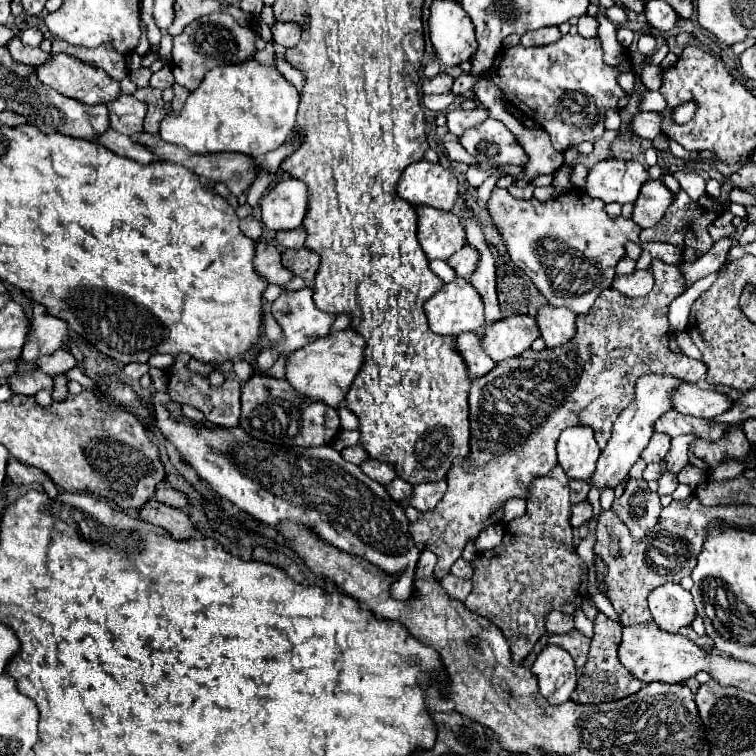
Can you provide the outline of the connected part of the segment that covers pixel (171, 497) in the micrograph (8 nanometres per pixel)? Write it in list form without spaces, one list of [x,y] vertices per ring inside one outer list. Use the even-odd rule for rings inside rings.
[[[158,484],[158,488],[156,488],[156,496],[154,496],[158,502],[166,502],[166,504],[170,504],[170,506],[176,506],[176,508],[188,508],[188,500],[186,500],[186,496],[182,494],[182,492],[178,492],[178,490],[174,490],[172,486],[168,486],[168,484]]]

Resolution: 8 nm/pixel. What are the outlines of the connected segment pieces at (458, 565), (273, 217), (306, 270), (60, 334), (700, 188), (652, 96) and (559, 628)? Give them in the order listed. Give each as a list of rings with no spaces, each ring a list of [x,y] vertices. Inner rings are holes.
[[[460,558],[460,560],[456,560],[456,562],[452,564],[450,574],[458,576],[458,578],[464,578],[464,580],[470,580],[470,578],[472,578],[472,566],[470,566],[470,562],[466,562],[466,560]]]
[[[282,178],[260,202],[262,224],[268,230],[294,230],[302,226],[308,206],[308,190],[300,180]]]
[[[302,248],[302,250],[284,250],[282,264],[290,272],[294,272],[294,276],[300,276],[308,284],[312,284],[314,276],[316,276],[316,270],[320,266],[320,258],[318,258],[318,254],[314,254],[308,248]]]
[[[34,304],[34,316],[30,322],[28,340],[24,344],[22,360],[30,364],[38,356],[54,354],[58,348],[68,348],[68,324],[46,312],[44,306]]]
[[[674,172],[674,178],[678,180],[680,188],[692,198],[698,200],[702,194],[706,194],[706,182],[700,174],[694,172]]]
[[[644,90],[644,92],[638,92],[638,98],[641,98],[640,111],[663,111],[666,108],[666,102],[662,98],[660,92],[650,92],[650,90]]]
[[[550,612],[546,620],[546,630],[552,634],[568,634],[574,630],[574,618],[564,612]]]

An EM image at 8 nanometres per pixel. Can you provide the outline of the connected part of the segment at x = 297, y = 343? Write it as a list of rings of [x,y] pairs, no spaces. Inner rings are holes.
[[[306,286],[302,290],[296,290],[296,292],[282,292],[274,302],[272,302],[272,308],[270,312],[274,314],[276,322],[280,324],[282,328],[282,338],[276,342],[276,344],[268,344],[268,346],[260,346],[258,348],[258,364],[260,368],[270,368],[272,364],[282,356],[282,354],[290,354],[298,348],[302,348],[304,344],[316,340],[316,338],[324,338],[330,334],[330,326],[332,322],[336,320],[336,316],[332,314],[326,314],[326,312],[320,312],[314,302],[312,302],[312,288]]]

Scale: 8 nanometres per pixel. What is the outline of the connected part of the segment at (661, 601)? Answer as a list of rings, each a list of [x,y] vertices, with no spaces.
[[[668,582],[648,594],[648,608],[660,630],[676,634],[682,626],[690,626],[696,616],[696,606],[688,590]]]

